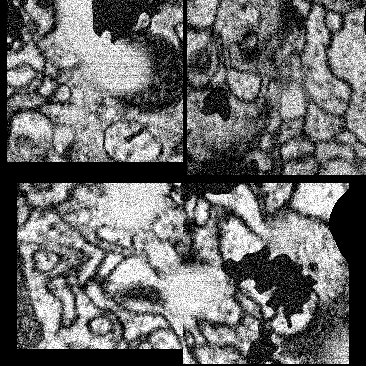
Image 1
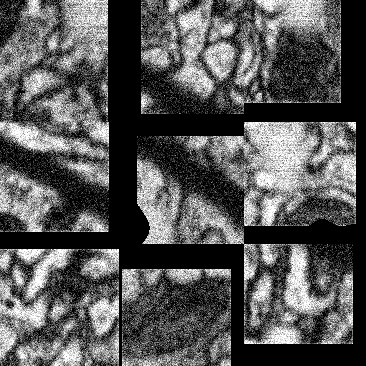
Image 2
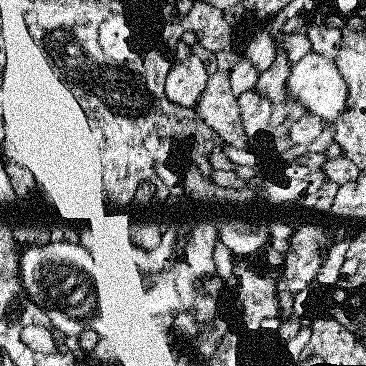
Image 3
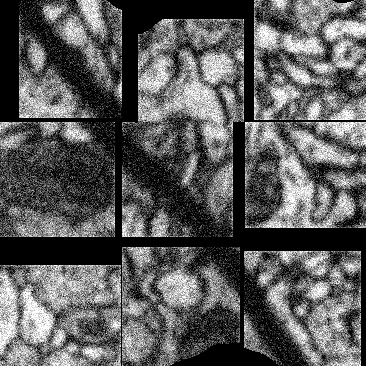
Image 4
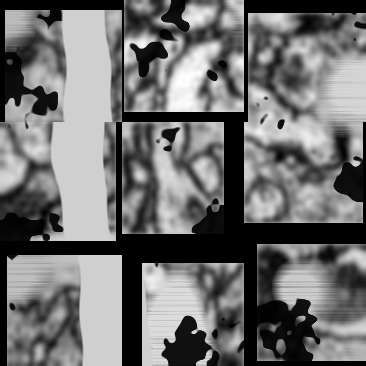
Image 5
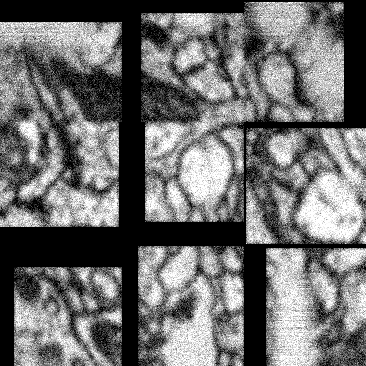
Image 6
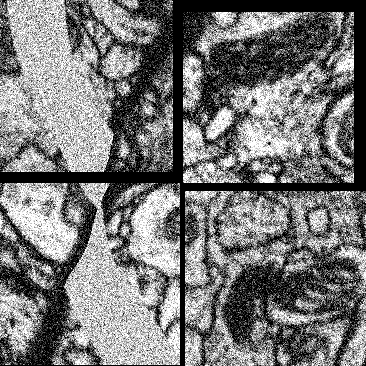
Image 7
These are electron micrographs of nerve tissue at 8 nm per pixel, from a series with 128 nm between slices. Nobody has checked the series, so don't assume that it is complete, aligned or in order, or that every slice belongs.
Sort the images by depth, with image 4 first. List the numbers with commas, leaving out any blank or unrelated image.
4, 2, 5, 7, 3, 6, 1

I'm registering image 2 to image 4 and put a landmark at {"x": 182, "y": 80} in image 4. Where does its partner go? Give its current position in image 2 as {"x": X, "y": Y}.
{"x": 189, "y": 65}

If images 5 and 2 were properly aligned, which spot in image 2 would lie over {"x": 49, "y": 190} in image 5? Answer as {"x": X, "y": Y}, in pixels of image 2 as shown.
{"x": 218, "y": 298}

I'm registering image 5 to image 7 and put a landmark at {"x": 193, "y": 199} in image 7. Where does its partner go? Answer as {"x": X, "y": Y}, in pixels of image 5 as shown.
{"x": 198, "y": 195}

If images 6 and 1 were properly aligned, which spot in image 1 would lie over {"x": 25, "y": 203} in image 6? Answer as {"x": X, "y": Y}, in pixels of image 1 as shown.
{"x": 43, "y": 208}

